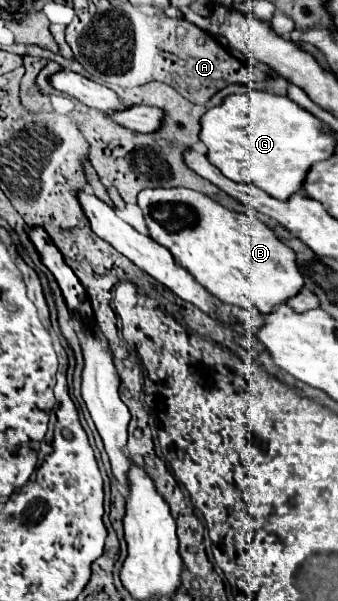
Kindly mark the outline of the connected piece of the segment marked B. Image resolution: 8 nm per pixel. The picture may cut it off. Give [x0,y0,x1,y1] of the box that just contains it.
[138,188,304,314]

